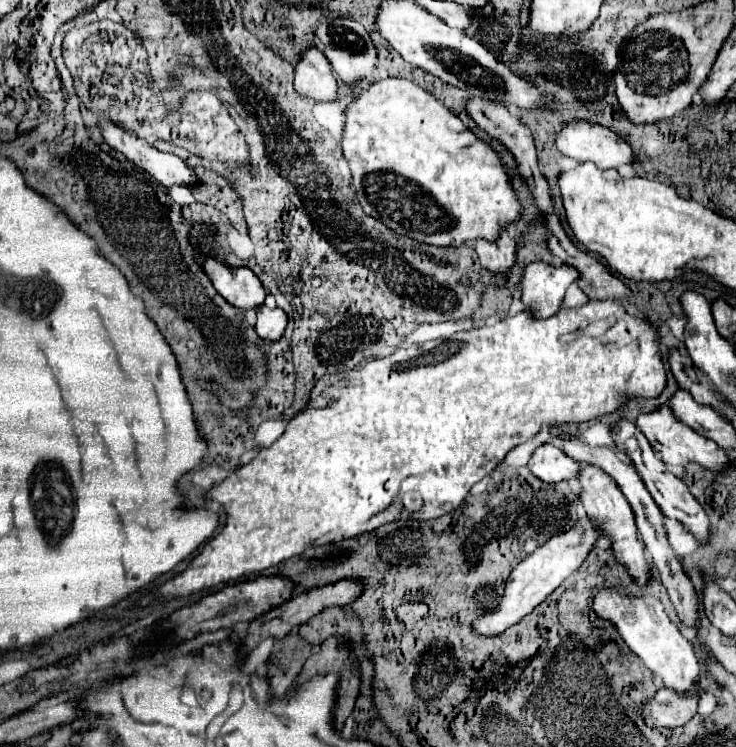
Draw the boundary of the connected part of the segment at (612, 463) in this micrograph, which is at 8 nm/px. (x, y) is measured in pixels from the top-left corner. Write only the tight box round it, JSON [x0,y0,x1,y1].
[560,435,700,629]

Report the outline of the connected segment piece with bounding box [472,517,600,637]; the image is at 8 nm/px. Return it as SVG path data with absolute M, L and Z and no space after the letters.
M586 517L582 521L578 521L570 531L554 535L552 539L548 539L542 547L538 547L534 553L530 553L508 577L506 581L506 589L504 595L498 603L496 609L480 615L476 621L472 621L472 631L478 637L494 637L502 631L506 631L512 625L504 625L504 623L518 623L520 619L524 619L538 603L542 603L566 577L570 577L580 565L582 561L588 557L590 549L594 547L594 543L598 541L600 531L598 527Z

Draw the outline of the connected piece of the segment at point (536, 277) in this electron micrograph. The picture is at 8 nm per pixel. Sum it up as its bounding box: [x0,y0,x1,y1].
[520,261,580,317]

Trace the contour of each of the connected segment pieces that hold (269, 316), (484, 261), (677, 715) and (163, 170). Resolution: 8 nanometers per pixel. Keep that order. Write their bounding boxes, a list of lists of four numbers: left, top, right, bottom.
[[256,305,288,341],[476,231,516,277],[640,689,698,729],[102,123,200,189]]

